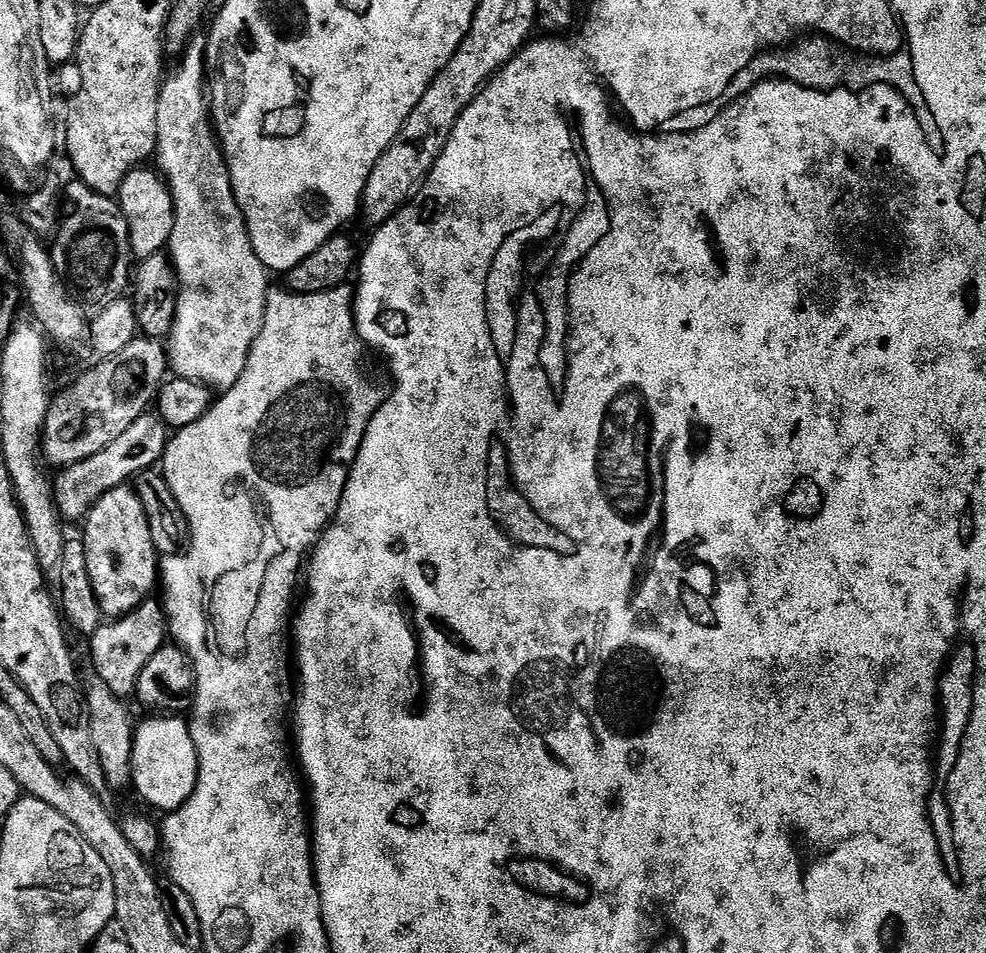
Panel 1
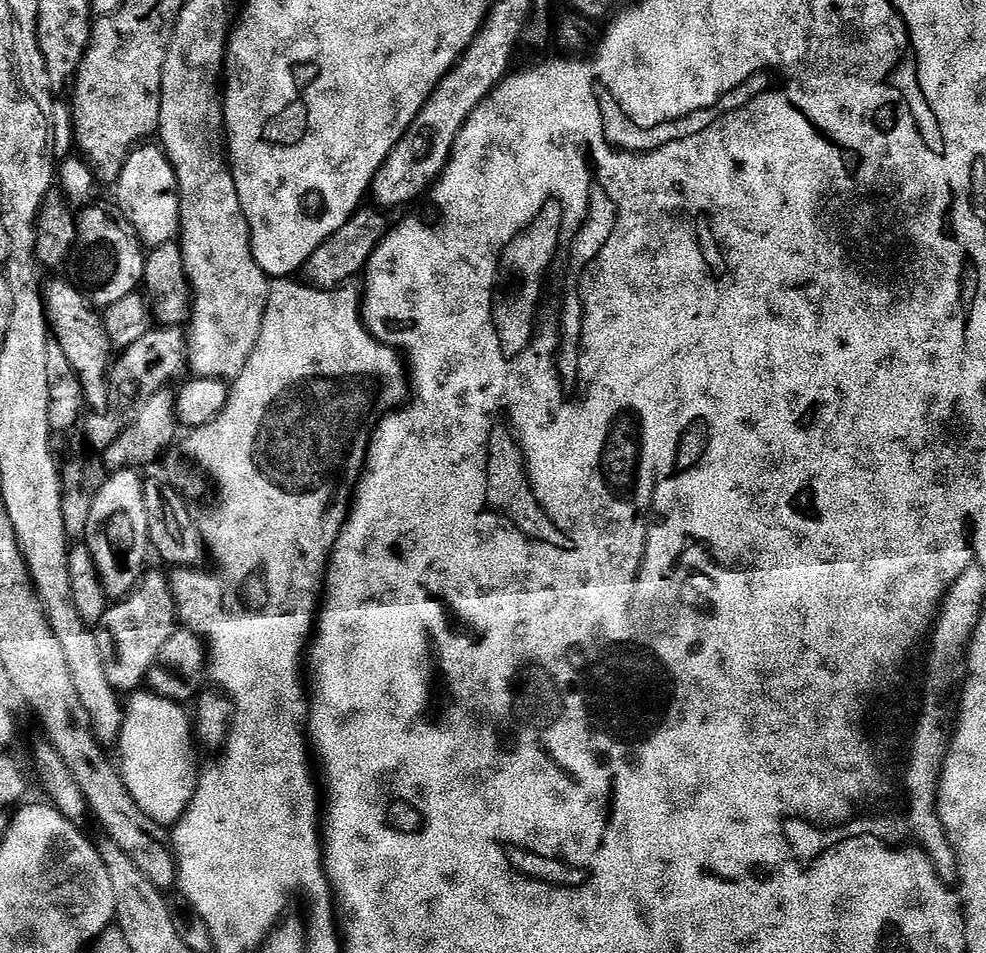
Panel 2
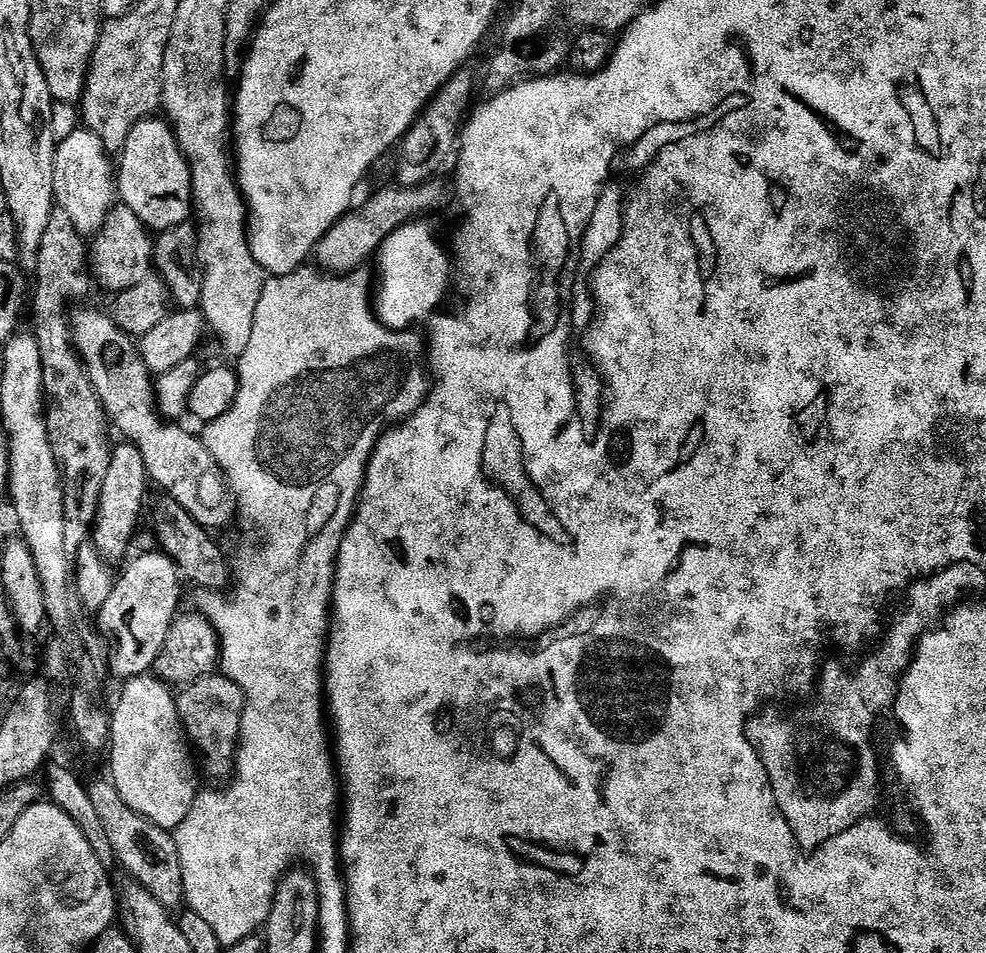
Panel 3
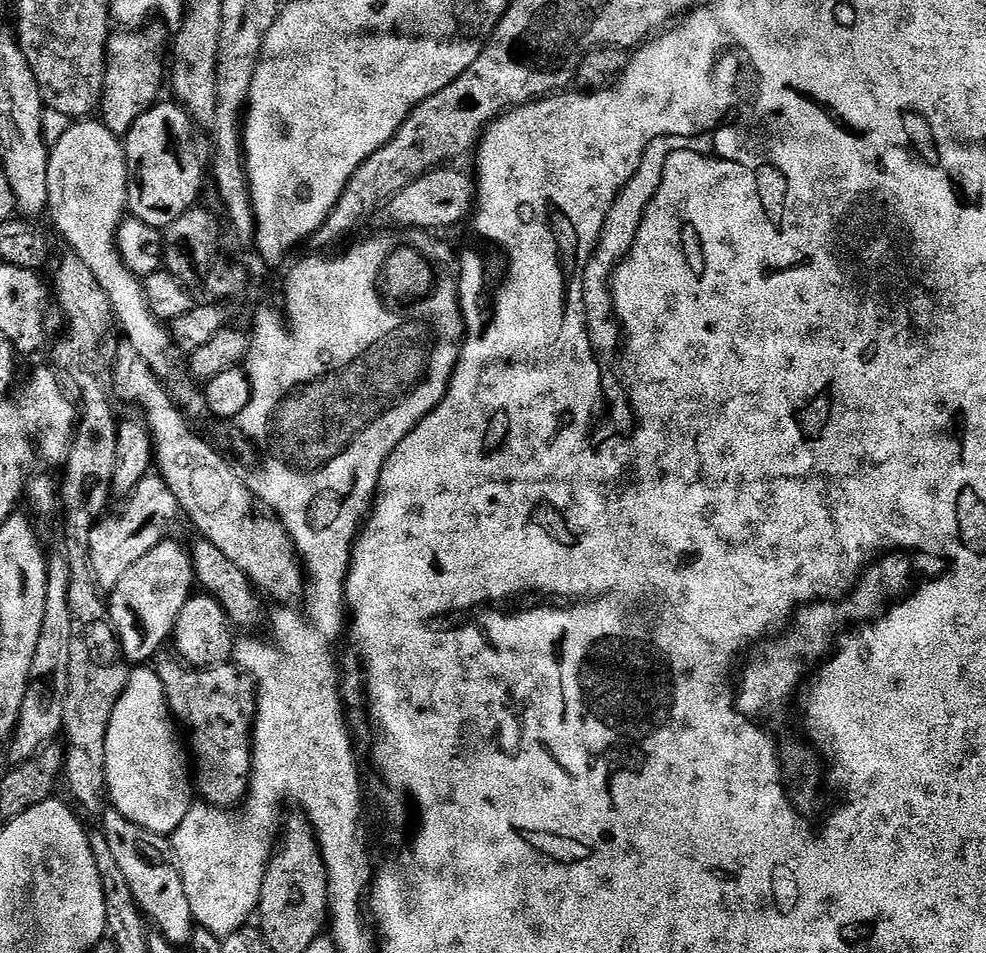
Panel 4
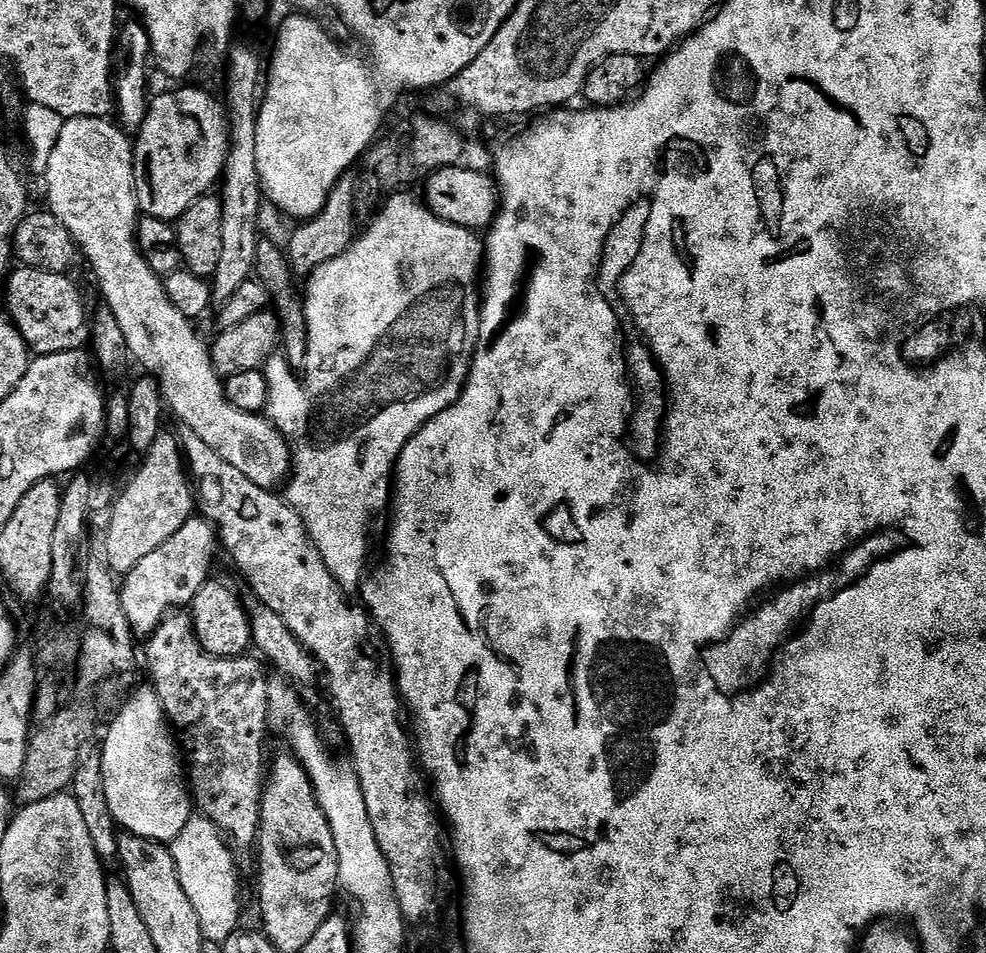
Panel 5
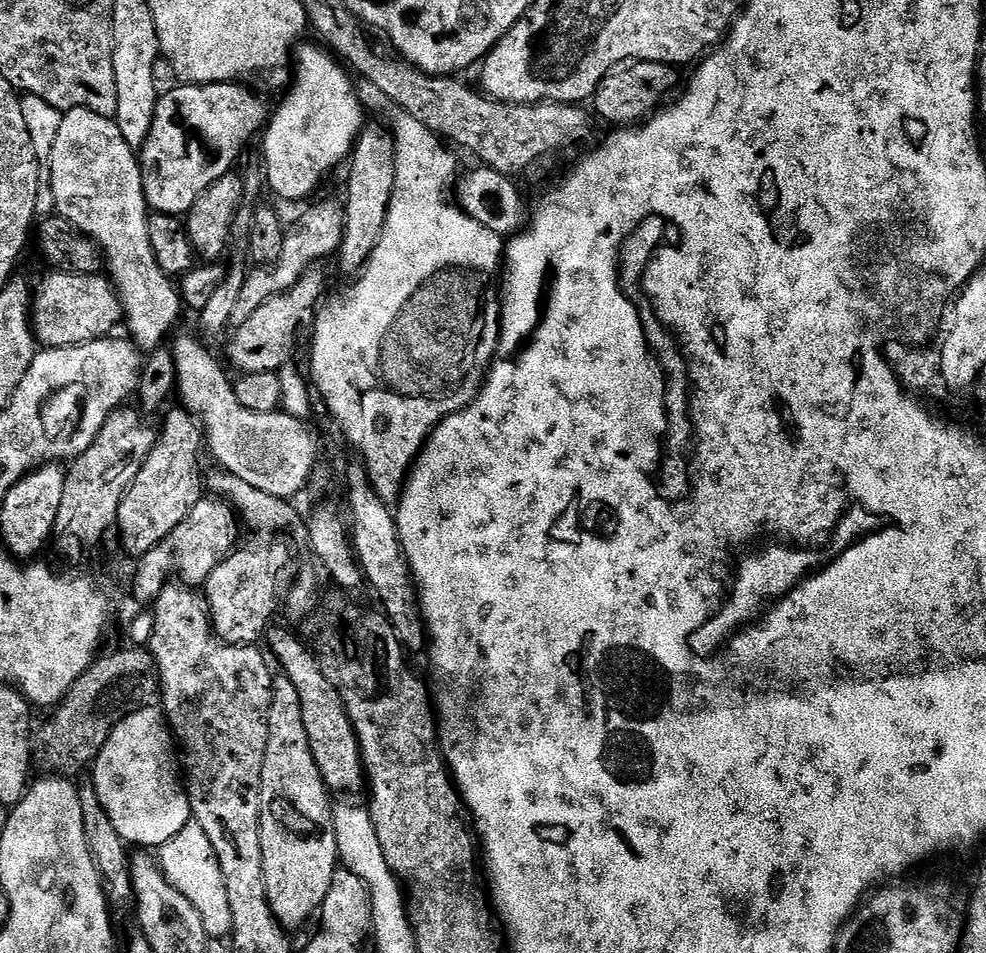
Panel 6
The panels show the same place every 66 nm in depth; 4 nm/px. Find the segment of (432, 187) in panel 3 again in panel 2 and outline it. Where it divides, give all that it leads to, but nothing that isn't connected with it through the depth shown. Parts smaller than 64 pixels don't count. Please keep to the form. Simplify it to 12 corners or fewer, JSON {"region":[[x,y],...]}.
{"region":[[379,207],[356,211],[302,269],[312,288],[357,279],[390,227]]}

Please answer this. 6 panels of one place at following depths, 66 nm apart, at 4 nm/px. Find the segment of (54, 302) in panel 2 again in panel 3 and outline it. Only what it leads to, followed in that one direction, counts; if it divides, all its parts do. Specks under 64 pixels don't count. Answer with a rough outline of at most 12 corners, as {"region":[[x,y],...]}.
{"region":[[111,315],[71,317],[111,427],[194,522],[224,528],[232,489],[199,435],[156,410],[153,373]]}

